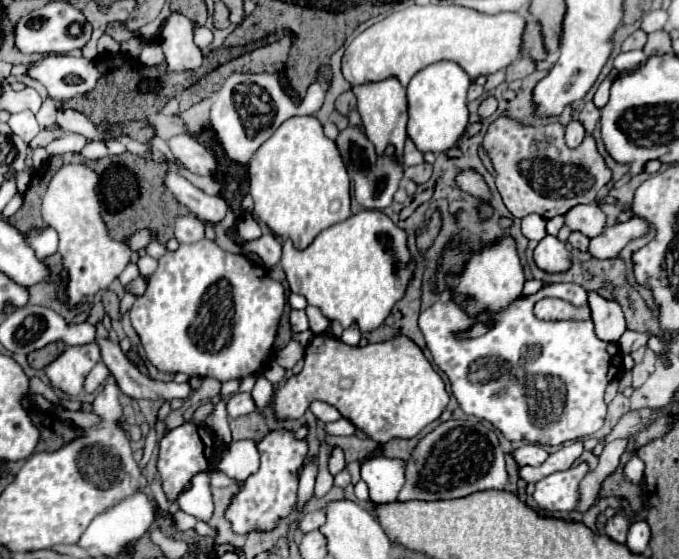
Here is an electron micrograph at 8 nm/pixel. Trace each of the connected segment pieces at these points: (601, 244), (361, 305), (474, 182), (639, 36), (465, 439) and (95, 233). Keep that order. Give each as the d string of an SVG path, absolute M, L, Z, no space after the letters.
M632 216L628 222L604 228L602 234L598 234L596 238L590 240L588 246L588 254L596 260L608 260L608 258L616 258L620 254L620 250L634 238L640 238L648 232L648 224L646 220Z
M362 210L348 220L322 230L306 250L296 250L290 240L284 240L280 264L286 272L286 280L292 292L306 296L308 304L316 306L330 322L336 320L342 324L342 328L356 324L360 332L366 334L382 326L382 322L390 316L392 306L404 298L406 288L414 276L414 264L406 242L408 234L398 228L384 212Z
M474 168L460 170L456 174L456 184L458 184L460 190L464 190L464 192L468 192L468 194L484 200L484 202L488 202L492 198L492 192L490 192L484 176L478 170L474 170Z
M636 30L634 34L630 34L630 36L622 42L622 52L642 50L644 44L646 44L646 32L644 32L644 30Z
M448 420L434 432L426 434L412 452L410 466L406 466L406 484L398 500L450 500L462 498L480 490L504 490L506 486L504 450L498 444L496 432L476 420Z
M66 164L56 172L42 200L42 218L60 236L58 254L62 256L62 266L68 272L68 282L62 294L66 296L68 306L76 306L82 298L106 290L128 266L132 252L126 244L110 238L106 222L102 220L98 174L94 174L94 170L86 164Z

